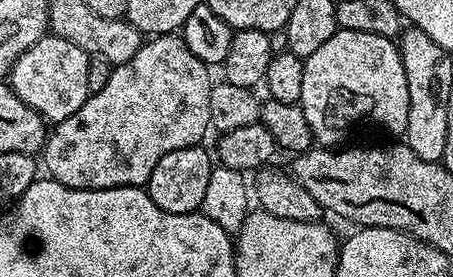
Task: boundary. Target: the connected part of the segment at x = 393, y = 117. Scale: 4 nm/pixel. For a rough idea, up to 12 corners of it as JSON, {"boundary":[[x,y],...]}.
{"boundary":[[338,29],[304,58],[303,115],[321,147],[374,121],[404,134],[390,38]]}

